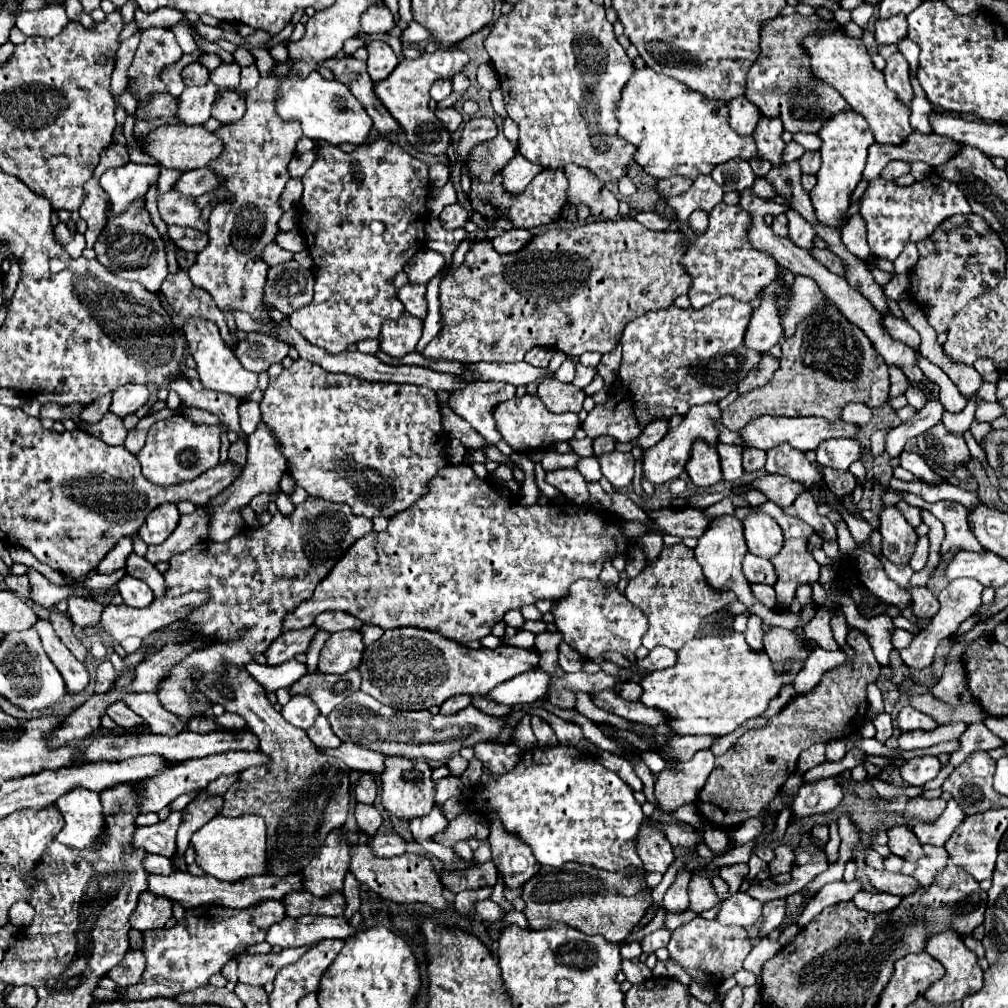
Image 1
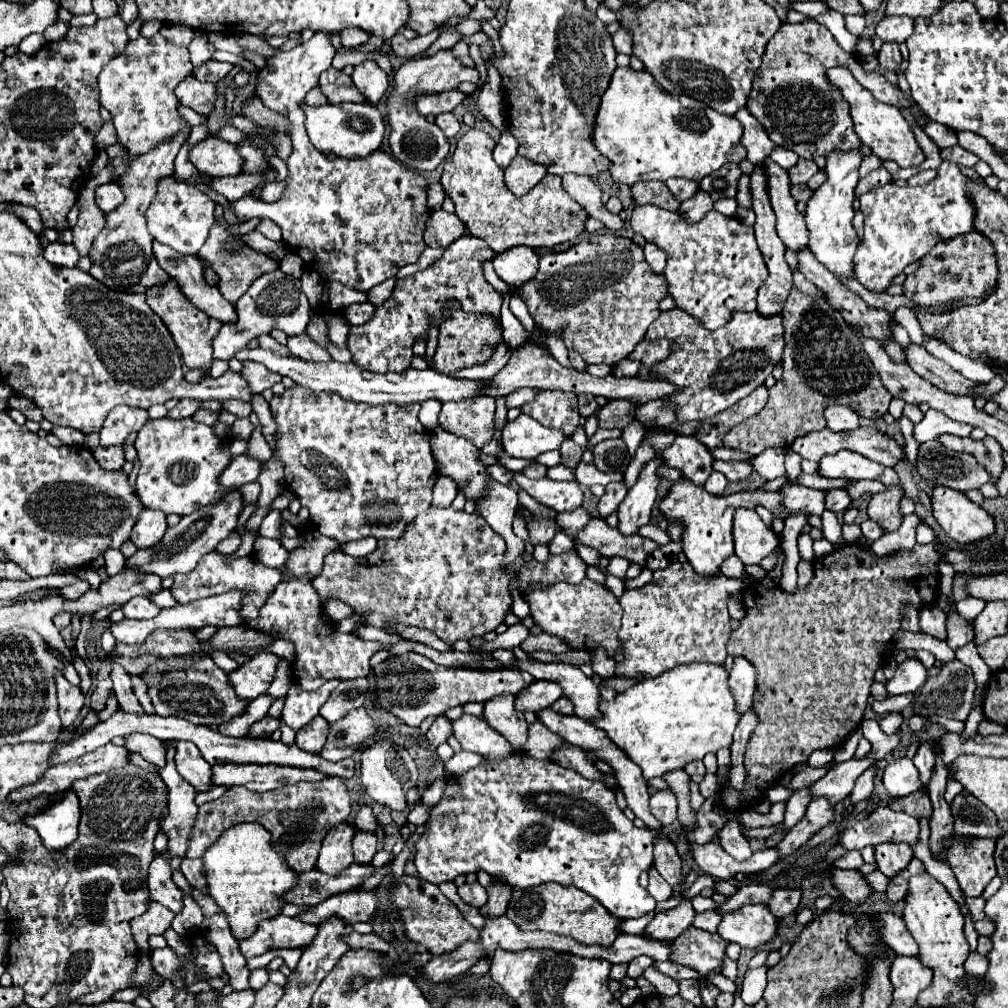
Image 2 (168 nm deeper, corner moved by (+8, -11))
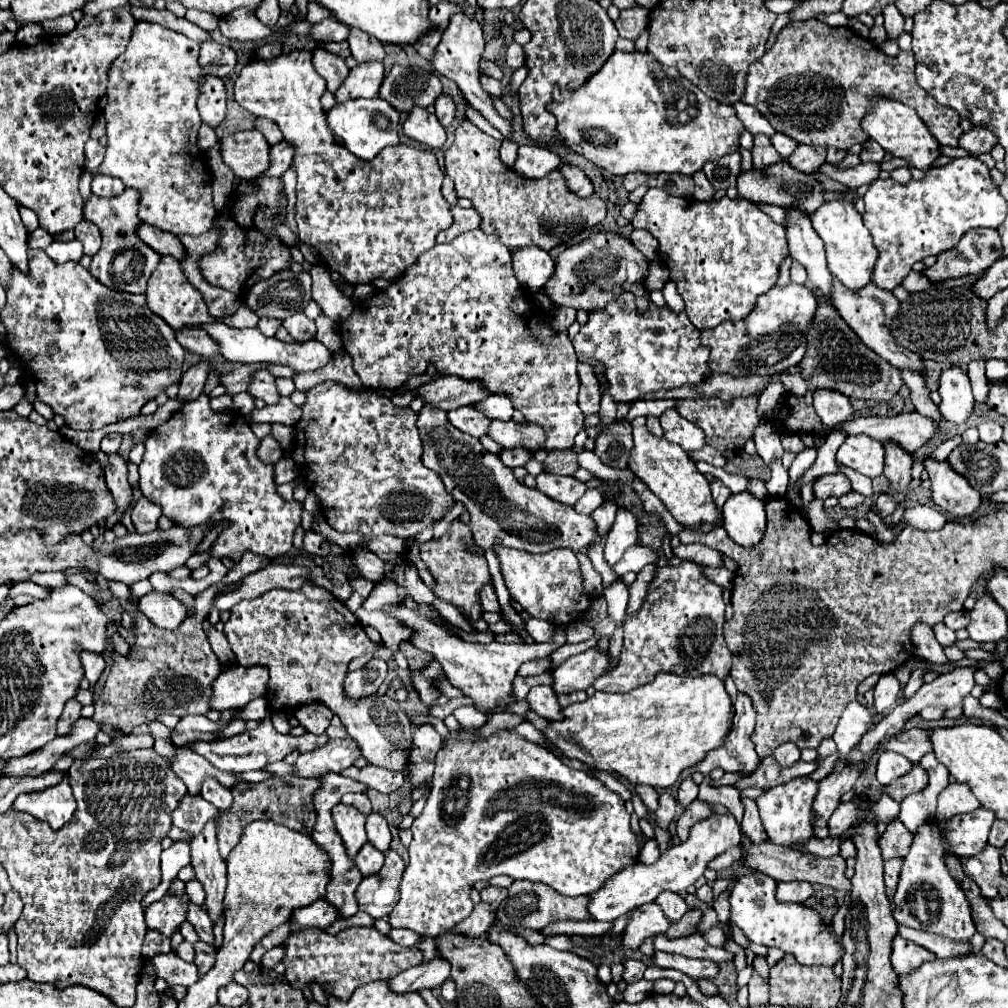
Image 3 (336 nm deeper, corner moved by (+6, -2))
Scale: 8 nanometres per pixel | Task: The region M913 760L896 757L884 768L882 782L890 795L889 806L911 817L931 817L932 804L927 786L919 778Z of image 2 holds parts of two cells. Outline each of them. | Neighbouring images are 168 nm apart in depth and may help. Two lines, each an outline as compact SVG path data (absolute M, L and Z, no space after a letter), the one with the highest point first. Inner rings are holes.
M896 757L884 768L882 782L890 798L907 797L923 787L913 760Z
M927 786L921 787L907 797L891 798L889 806L894 811L904 812L911 817L931 817L932 804L928 796Z

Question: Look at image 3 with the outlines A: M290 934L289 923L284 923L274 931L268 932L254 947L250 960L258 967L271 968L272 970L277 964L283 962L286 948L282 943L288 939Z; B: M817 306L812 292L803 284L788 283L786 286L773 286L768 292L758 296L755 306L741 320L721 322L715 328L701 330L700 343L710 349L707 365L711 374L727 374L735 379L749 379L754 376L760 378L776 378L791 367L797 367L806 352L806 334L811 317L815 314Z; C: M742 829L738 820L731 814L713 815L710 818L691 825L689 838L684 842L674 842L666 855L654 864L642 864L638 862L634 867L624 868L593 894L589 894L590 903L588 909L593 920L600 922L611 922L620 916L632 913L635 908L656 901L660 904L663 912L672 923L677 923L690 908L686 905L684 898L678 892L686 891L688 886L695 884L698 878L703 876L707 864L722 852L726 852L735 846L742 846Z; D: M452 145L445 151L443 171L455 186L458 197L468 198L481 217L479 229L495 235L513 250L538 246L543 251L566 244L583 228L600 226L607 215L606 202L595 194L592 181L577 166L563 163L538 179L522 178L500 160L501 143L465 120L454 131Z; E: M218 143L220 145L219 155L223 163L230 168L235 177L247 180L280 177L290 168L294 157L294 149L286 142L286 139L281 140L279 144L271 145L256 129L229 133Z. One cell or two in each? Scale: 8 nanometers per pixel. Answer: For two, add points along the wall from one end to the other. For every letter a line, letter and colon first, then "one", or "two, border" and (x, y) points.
A: two, border (281, 944), (272, 947), (259, 960), (261, 966)
B: one
C: two, border (677, 893), (670, 889), (664, 889), (655, 898), (656, 900)
D: two, border (559, 168), (559, 172), (567, 186), (579, 196), (585, 197), (594, 194)
E: two, border (270, 144), (268, 165), (256, 177)

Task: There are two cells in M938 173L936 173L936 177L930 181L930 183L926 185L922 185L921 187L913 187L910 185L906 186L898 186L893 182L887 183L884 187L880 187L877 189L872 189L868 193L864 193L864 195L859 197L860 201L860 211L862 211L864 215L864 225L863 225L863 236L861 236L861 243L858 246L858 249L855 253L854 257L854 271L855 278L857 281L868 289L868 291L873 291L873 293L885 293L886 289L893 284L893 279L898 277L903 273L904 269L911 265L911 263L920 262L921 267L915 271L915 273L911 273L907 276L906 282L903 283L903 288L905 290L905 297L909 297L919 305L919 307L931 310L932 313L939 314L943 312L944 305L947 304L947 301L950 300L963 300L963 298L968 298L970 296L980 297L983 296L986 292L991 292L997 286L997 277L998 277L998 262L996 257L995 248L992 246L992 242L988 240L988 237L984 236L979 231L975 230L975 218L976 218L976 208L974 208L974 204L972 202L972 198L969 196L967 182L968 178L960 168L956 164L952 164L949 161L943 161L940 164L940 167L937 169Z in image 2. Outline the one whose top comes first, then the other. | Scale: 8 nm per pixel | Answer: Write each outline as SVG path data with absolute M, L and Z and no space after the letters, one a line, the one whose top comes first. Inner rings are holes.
M943 161L937 171L936 177L921 187L908 184L900 187L890 182L859 197L864 225L863 236L860 237L861 243L854 257L854 271L857 281L868 291L885 293L893 284L895 277L901 275L911 263L919 262L926 257L938 242L975 231L976 208L968 193L968 178L960 171L958 165L949 161Z
M976 230L938 242L919 262L921 267L908 275L903 283L905 297L932 313L943 312L947 301L980 297L997 286L998 262L995 248L988 237Z

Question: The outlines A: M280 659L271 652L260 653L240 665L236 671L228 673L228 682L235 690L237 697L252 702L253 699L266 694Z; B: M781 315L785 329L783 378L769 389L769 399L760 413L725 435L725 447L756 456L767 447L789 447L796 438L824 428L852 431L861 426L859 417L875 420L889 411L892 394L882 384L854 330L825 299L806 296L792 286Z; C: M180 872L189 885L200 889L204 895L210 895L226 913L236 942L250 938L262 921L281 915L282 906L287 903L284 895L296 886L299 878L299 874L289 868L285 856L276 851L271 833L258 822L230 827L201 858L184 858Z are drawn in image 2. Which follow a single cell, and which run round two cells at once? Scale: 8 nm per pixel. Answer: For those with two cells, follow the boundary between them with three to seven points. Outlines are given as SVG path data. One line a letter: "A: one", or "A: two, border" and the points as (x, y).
A: one
B: two, border (859, 416), (848, 405), (829, 405), (822, 412), (825, 427)
C: two, border (201, 858), (204, 879), (207, 882), (209, 894)

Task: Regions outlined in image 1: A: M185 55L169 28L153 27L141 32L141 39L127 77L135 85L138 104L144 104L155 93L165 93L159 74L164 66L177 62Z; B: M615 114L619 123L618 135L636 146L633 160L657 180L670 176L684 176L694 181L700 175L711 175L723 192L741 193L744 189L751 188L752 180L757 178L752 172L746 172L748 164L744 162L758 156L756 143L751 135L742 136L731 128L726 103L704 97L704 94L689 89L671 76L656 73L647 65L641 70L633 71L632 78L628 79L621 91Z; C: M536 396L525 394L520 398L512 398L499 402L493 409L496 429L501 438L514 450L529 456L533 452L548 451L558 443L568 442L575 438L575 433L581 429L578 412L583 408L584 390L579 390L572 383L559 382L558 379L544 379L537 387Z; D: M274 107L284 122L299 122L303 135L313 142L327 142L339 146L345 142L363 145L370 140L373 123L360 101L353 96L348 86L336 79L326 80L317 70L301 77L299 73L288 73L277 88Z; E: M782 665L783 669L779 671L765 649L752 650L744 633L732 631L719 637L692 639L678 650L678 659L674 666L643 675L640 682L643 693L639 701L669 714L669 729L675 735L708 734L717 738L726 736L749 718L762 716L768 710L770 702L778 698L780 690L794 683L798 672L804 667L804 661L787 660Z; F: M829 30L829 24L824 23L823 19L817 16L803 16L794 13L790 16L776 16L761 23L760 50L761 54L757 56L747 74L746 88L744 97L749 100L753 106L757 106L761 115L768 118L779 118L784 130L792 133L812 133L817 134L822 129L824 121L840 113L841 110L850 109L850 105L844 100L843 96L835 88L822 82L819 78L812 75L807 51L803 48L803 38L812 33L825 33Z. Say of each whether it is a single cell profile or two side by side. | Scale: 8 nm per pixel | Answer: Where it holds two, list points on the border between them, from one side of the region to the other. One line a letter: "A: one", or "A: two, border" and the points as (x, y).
A: one
B: two, border (743, 160), (740, 157), (735, 157), (719, 163), (711, 172), (711, 175)
C: two, border (536, 395), (552, 412), (573, 411), (577, 413)
D: one
E: one
F: one

